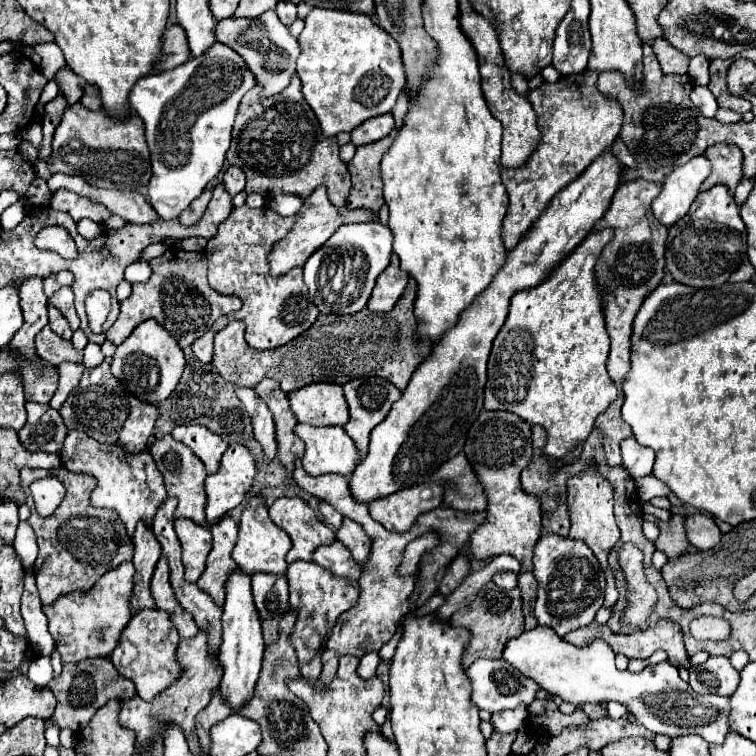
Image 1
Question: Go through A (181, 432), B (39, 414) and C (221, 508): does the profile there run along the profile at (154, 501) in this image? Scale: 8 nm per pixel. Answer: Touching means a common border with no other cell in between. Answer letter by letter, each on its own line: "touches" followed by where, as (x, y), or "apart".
A: apart
B: touches (65, 439)
C: apart

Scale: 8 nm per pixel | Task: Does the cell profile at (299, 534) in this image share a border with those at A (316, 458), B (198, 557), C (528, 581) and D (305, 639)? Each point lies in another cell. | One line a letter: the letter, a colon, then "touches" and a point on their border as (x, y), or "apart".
A: apart
B: apart
C: apart
D: touches (300, 559)

